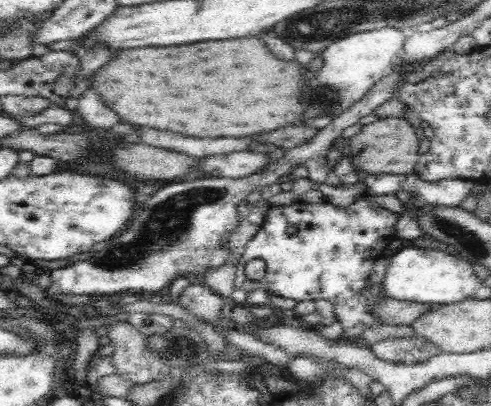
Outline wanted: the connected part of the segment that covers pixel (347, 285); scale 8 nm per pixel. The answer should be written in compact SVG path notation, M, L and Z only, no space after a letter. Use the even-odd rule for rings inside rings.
M366 199L355 201L346 208L335 208L328 201L319 204L307 204L296 201L290 205L271 206L265 213L259 229L252 234L252 238L245 243L235 263L235 288L249 294L253 291L266 291L298 303L301 301L329 300L335 306L335 313L343 313L338 317L343 323L345 336L341 338L361 344L362 332L372 324L379 324L377 319L365 313L367 297L359 297L359 289L363 289L365 279L377 257L384 254L387 245L392 241L394 233L395 213L382 207L376 207ZM294 225L295 231L289 233L287 229ZM259 258L267 263L266 277L257 283L249 282L244 274L244 265L251 259Z

